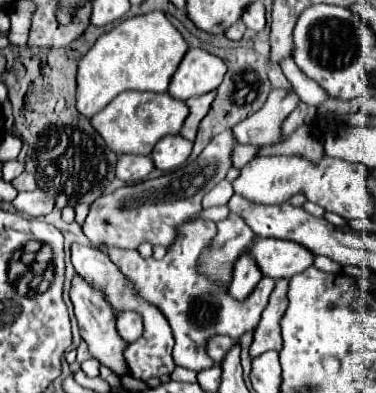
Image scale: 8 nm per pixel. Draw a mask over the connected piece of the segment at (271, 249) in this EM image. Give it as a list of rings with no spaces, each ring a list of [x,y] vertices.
[[[258,238],[250,252],[256,258],[262,274],[274,280],[290,278],[314,264],[314,254],[310,254],[310,250],[288,240]]]

